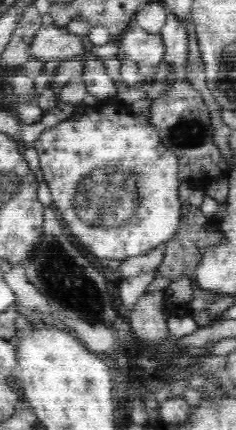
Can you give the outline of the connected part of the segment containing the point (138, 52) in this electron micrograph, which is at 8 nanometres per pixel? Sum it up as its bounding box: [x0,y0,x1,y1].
[116,26,166,79]

